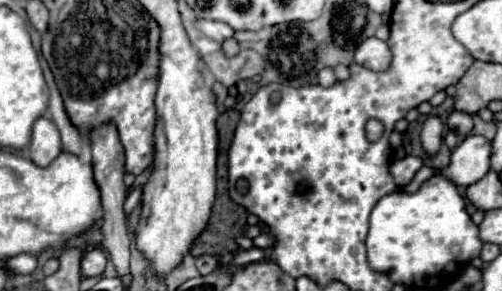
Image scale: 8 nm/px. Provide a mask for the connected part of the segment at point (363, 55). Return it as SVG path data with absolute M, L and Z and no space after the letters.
M377 37L365 39L355 51L355 63L371 69L371 71L385 71L391 61L391 51L385 41Z

